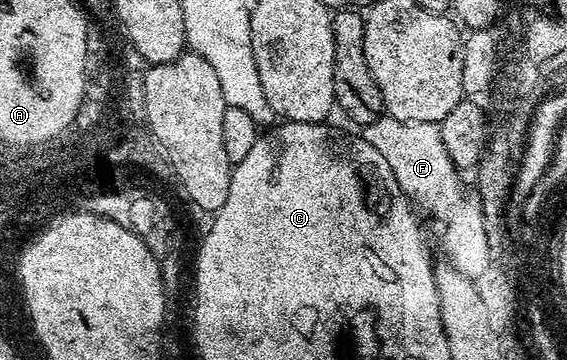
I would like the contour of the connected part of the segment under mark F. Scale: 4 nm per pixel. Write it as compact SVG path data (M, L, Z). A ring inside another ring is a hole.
M384 114L377 121L366 124L362 128L361 137L369 141L369 145L381 153L381 157L385 157L404 196L412 204L423 203L421 207L424 212L439 216L442 220L442 224L447 227L446 251L454 258L455 265L458 264L463 271L474 271L475 267L479 267L484 255L483 231L478 226L479 213L474 208L466 211L463 207L462 192L451 171L451 158L441 141L439 124L406 123ZM455 223L459 223L460 227L456 227Z

